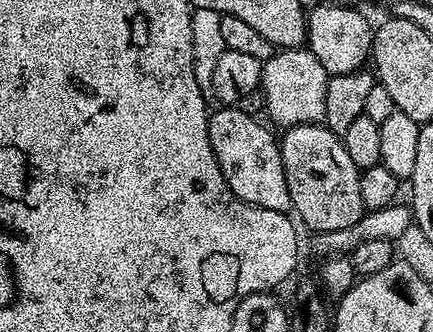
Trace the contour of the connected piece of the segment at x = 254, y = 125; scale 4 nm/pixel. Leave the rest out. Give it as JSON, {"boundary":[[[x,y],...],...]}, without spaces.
{"boundary":[[[220,108],[208,120],[208,135],[214,156],[226,184],[236,198],[263,210],[279,214],[292,210],[290,188],[286,188],[286,172],[282,168],[282,152],[277,135],[272,135],[260,122],[255,122],[244,108]]]}

